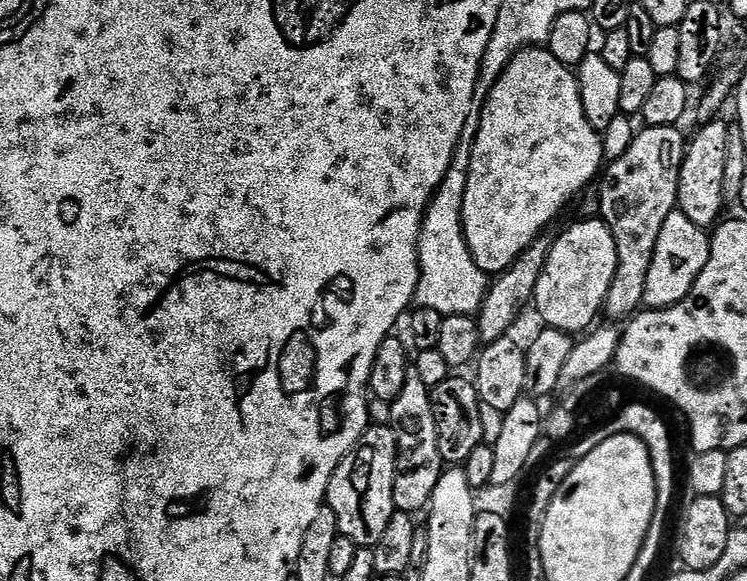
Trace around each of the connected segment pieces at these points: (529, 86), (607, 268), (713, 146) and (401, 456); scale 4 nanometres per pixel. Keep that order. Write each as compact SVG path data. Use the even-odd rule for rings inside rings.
M544 46L517 52L482 104L462 222L476 265L483 272L499 274L592 179L592 183L597 179L605 163L604 144L601 133L586 122L576 72L558 62Z
M599 218L580 220L553 239L542 278L538 278L534 309L547 327L569 334L587 333L597 323L596 315L601 315L614 270L618 270L614 234Z
M720 118L709 119L696 132L696 137L686 144L684 159L680 162L680 181L678 182L679 211L690 218L699 228L711 229L721 219L724 202L724 183L722 173L726 170L726 142L729 125Z
M412 370L405 378L401 393L391 401L387 419L396 436L396 477L394 478L394 506L398 512L423 513L432 501L434 486L446 471L442 454L438 450L438 426L434 426L432 393Z

